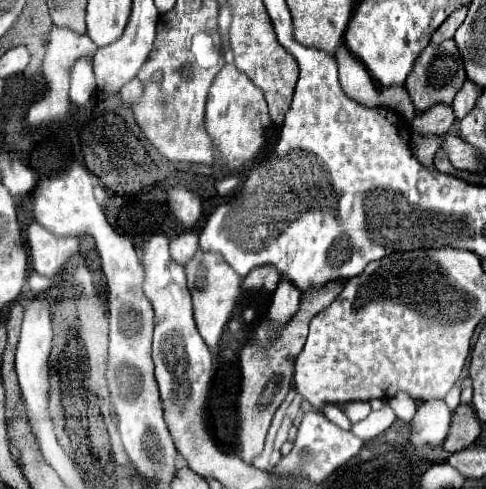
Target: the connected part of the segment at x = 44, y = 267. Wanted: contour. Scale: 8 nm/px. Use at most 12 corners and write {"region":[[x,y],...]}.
{"region":[[29,225],[31,267],[55,277],[79,249],[75,237],[57,237]]}

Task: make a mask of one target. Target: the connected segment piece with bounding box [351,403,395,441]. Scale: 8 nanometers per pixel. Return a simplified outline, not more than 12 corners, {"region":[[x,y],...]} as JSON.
{"region":[[391,405],[351,427],[359,439],[381,435],[395,421]]}

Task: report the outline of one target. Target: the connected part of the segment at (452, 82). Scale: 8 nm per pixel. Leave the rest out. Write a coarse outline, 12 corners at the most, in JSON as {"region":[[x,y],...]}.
{"region":[[455,41],[429,45],[405,89],[415,109],[451,105],[465,83]]}

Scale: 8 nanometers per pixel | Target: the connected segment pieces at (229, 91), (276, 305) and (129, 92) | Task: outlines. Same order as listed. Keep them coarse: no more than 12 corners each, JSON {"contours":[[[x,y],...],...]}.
{"contours":[[[233,63],[211,85],[213,165],[251,167],[273,123],[261,89]],[[283,277],[271,299],[271,331],[297,311],[301,291]],[[133,79],[121,89],[123,103],[131,107],[141,99],[143,85]]]}

